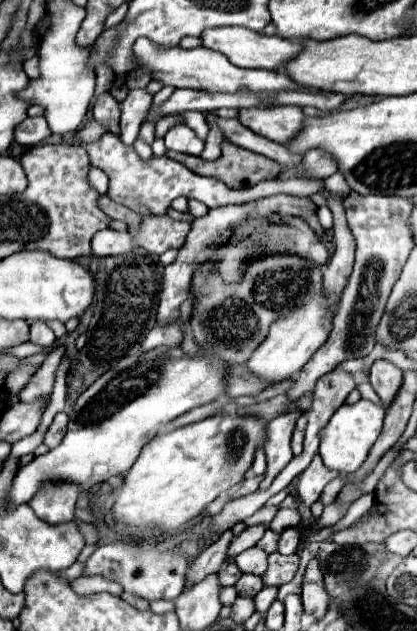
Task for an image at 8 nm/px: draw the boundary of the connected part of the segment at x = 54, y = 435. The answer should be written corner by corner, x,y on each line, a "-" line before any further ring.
59,412
59,414
55,416
55,420
53,420
53,424
51,424
51,428
47,430
45,440
43,440
49,448
55,448
55,446
63,440
63,436
65,436
65,432
67,432
67,422
69,422
69,418
67,418
65,412

